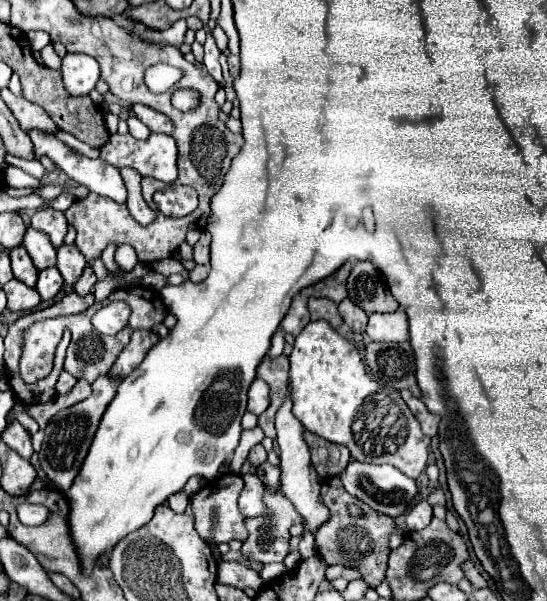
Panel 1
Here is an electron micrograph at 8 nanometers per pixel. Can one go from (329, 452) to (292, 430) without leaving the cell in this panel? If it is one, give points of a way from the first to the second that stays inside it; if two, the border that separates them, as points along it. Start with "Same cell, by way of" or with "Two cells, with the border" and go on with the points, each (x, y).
Two cells, with the border (304, 430), (304, 436), (310, 449), (312, 466), (322, 479)

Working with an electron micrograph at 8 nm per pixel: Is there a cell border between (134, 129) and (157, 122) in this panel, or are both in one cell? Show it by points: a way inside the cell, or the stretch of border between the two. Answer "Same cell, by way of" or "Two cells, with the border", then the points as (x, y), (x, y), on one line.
Two cells, with the border (136, 116), (137, 119), (140, 119), (152, 132)

